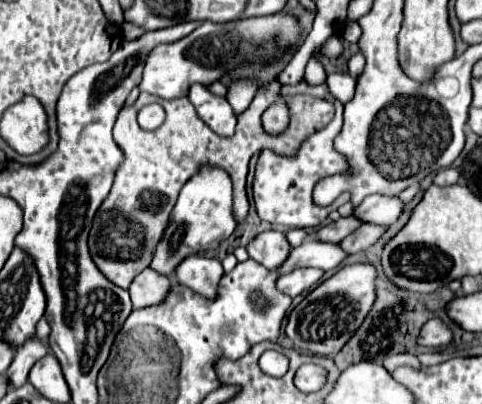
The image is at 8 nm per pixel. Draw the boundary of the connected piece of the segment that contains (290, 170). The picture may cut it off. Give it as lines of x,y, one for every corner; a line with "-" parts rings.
300,80
296,86
292,86
292,90
296,90
296,94
312,94
324,100
330,100
334,103
335,114
332,122
328,126
324,126
322,130
316,130
314,134
310,134
302,146
298,148
298,152
294,156
278,156
272,150
262,150
258,164
256,164
256,176
254,176
254,202
256,202
256,210
258,216
274,226
282,226
282,228
318,228
320,224
324,224
324,220
328,218
328,214
332,210
336,210
338,206
342,206
344,202
350,200
350,194
340,194
330,206
318,206
312,200
312,190
318,184
318,180
338,174
346,168
346,160
334,152
334,138
339,134
343,125
344,105
336,100
330,92
326,82
312,86
306,80

